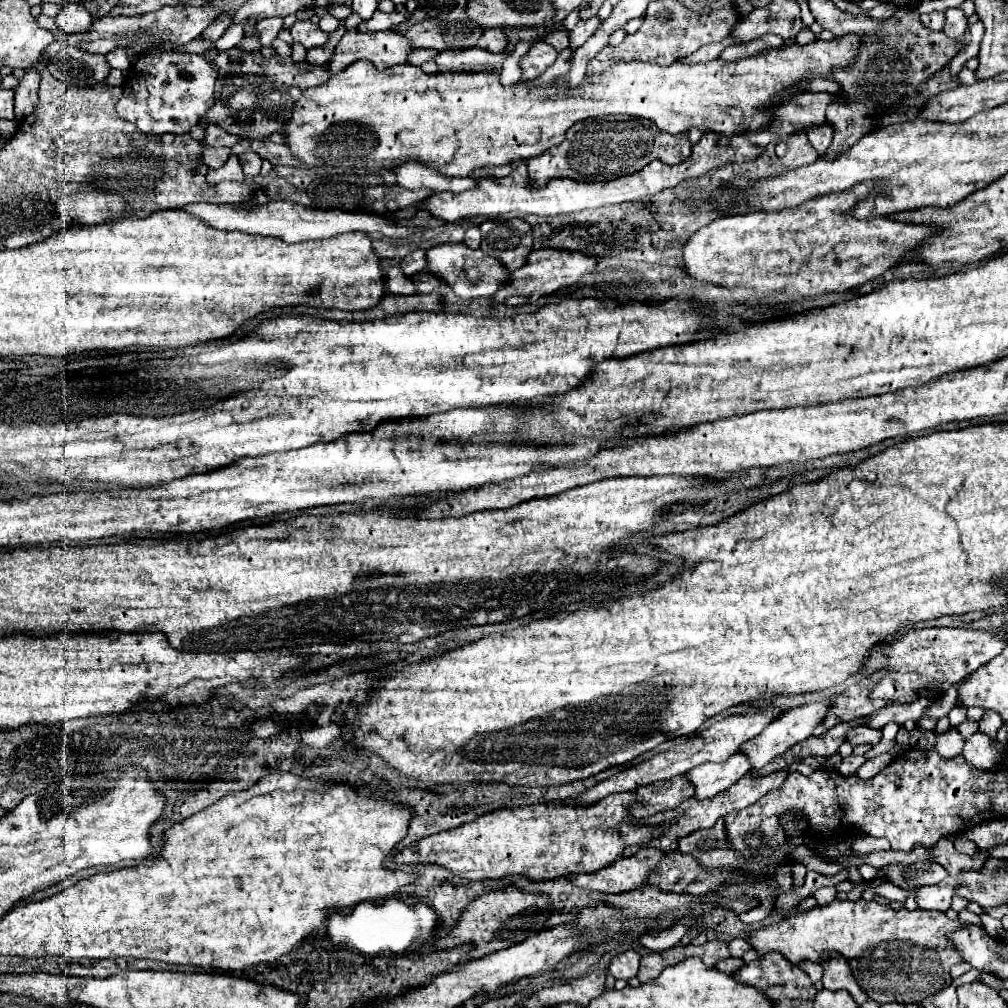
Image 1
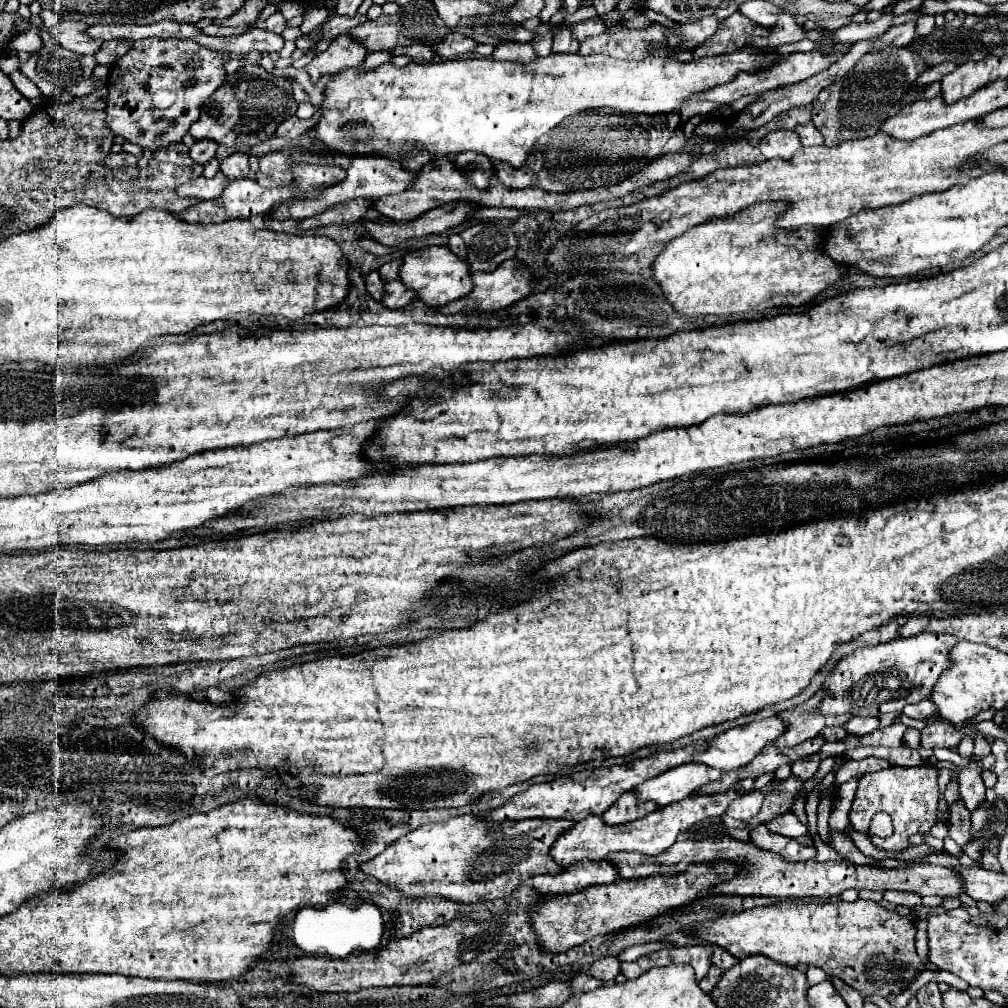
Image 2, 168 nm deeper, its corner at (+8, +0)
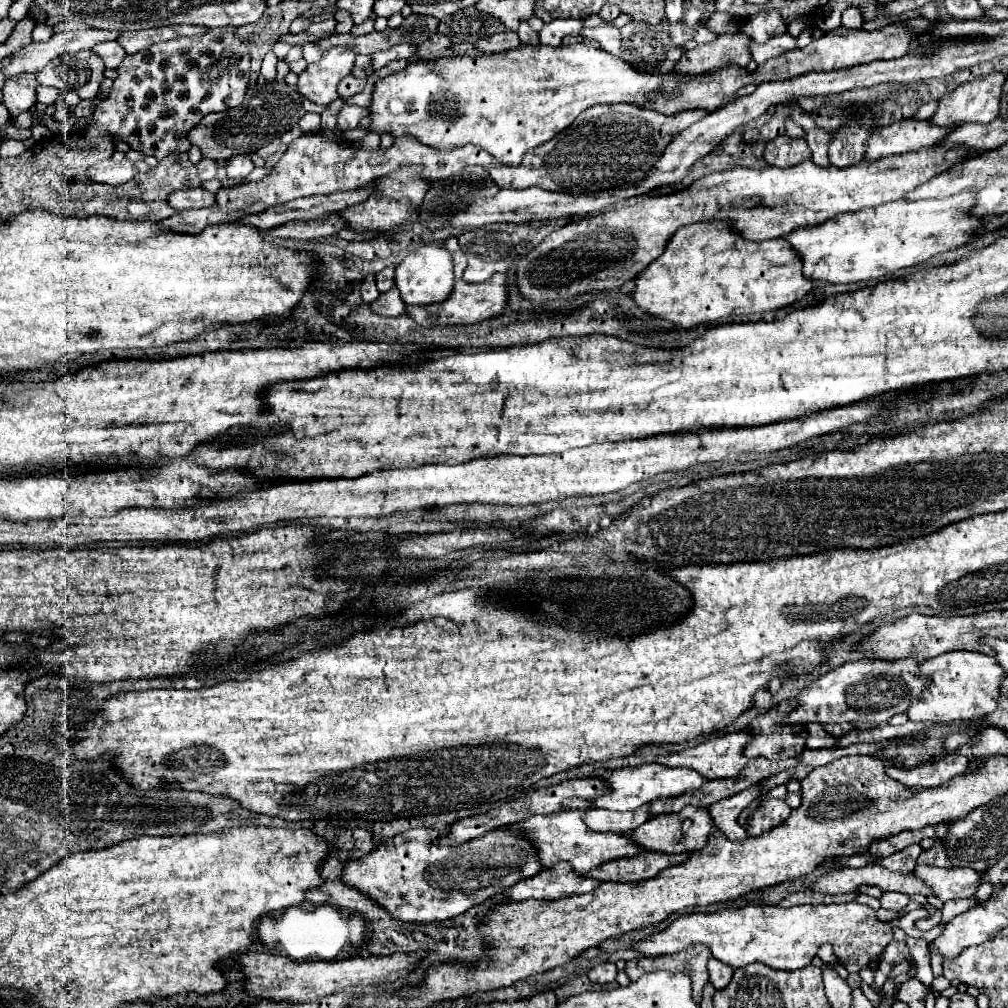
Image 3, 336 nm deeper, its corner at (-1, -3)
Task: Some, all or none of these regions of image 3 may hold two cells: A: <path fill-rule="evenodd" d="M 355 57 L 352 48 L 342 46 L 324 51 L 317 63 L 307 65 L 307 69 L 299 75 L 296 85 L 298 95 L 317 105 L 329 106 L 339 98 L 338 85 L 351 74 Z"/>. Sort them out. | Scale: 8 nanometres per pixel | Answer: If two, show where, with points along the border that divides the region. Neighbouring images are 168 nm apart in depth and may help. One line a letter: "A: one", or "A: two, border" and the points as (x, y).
A: one

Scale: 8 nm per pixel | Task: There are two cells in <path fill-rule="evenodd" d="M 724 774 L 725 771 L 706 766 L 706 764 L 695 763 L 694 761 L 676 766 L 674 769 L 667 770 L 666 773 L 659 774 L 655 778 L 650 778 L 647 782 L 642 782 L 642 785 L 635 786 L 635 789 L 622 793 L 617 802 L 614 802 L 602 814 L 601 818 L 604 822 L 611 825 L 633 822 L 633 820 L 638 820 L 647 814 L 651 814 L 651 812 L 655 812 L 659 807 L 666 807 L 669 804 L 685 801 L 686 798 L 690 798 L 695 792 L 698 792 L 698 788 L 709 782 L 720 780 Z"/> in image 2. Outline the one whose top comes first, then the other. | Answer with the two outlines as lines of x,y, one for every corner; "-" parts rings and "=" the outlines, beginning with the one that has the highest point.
693,761
642,782
642,785
635,786
635,791
641,801
654,801
658,807
666,807
685,801
698,792
698,788
720,780
724,774
725,771
=
633,789
629,790
629,792
622,793
622,796
618,798
617,802
614,802
602,814
601,818
606,823
618,825
625,822
633,822
633,820
643,818
658,809
658,804
655,804
654,801
641,801
638,798
637,791

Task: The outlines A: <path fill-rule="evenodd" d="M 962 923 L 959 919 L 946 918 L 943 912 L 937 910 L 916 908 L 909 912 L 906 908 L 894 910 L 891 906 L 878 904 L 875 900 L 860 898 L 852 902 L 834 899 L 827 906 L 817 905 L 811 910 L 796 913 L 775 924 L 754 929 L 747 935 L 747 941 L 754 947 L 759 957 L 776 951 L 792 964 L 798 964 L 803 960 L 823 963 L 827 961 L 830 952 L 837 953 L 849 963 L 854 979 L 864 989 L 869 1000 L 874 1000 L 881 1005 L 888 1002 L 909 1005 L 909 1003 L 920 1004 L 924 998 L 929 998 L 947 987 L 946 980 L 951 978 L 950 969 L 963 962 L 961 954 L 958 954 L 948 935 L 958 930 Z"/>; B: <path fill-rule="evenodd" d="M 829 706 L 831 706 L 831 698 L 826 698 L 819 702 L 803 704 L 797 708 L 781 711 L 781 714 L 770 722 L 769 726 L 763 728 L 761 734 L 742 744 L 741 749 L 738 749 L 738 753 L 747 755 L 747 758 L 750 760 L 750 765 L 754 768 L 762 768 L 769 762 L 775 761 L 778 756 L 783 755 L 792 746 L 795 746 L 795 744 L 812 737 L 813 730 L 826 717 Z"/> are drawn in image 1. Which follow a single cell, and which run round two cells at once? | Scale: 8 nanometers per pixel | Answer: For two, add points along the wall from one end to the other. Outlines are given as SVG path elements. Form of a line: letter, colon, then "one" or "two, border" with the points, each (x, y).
A: one
B: one

